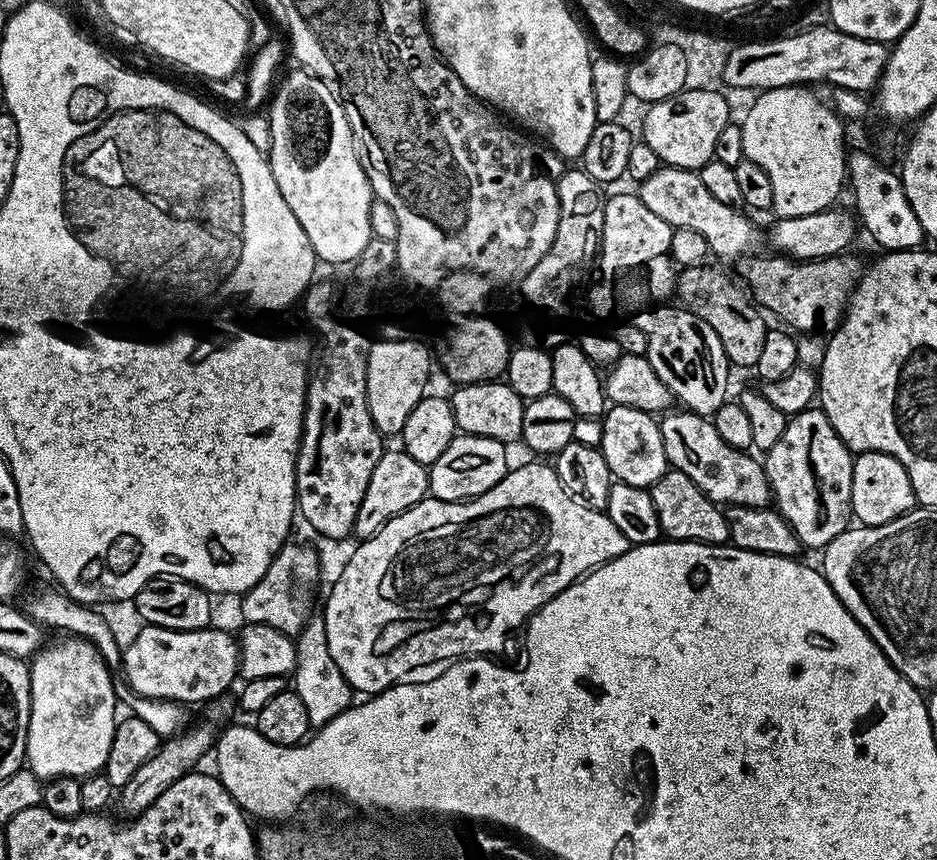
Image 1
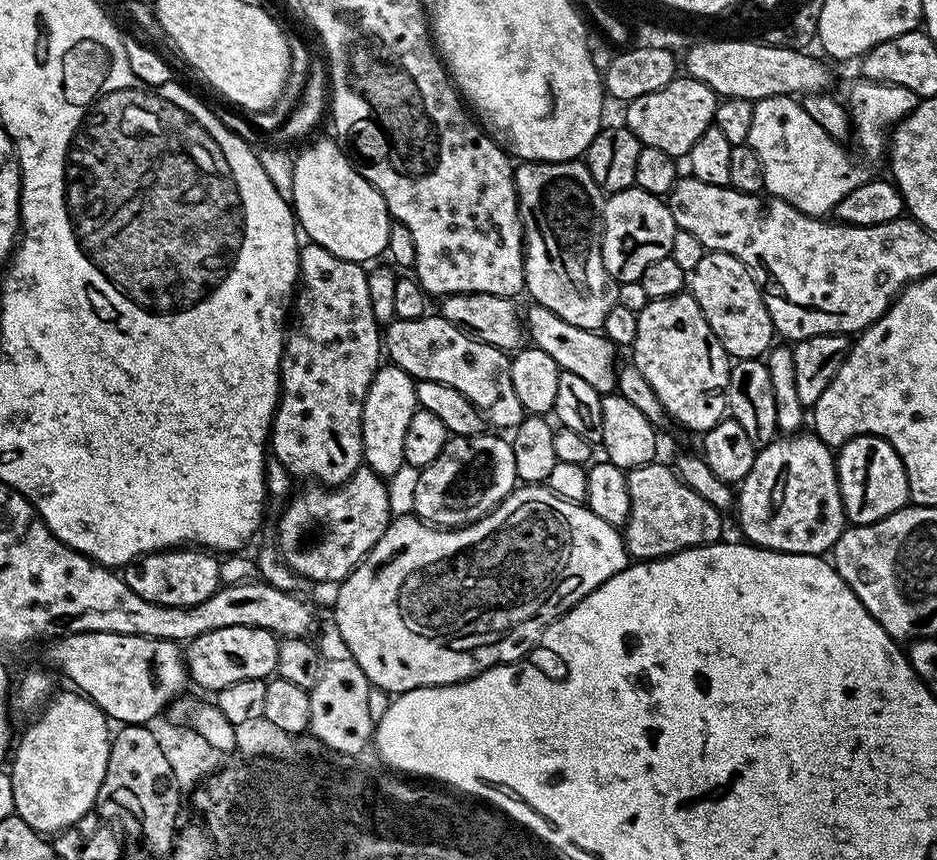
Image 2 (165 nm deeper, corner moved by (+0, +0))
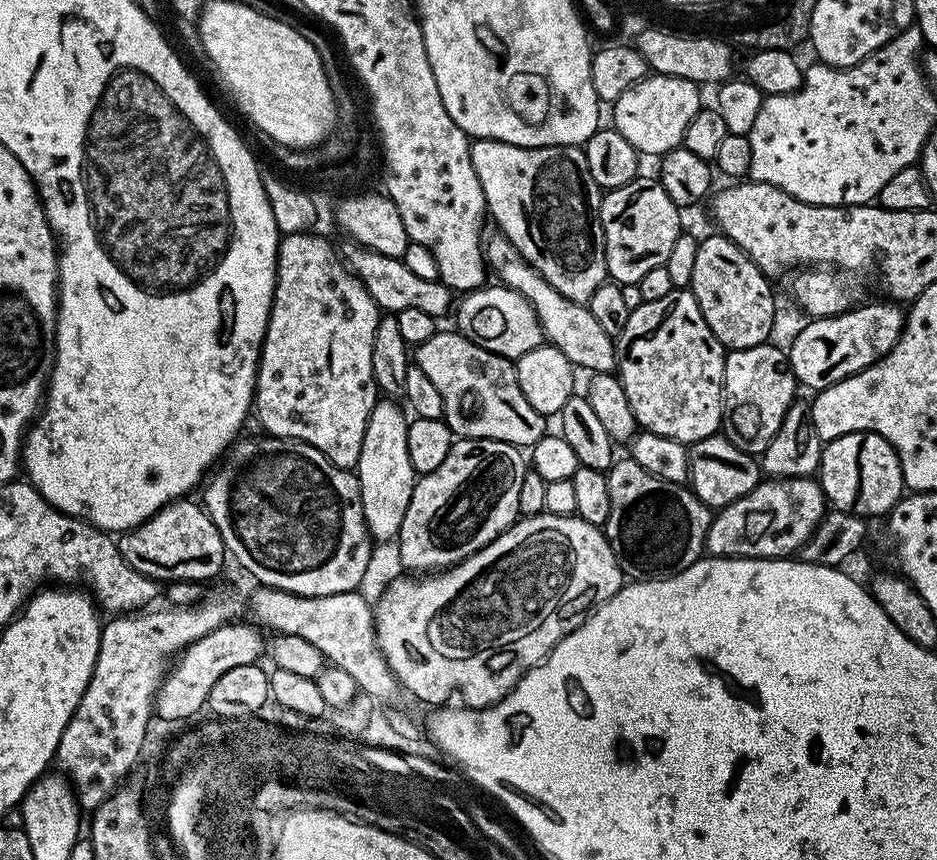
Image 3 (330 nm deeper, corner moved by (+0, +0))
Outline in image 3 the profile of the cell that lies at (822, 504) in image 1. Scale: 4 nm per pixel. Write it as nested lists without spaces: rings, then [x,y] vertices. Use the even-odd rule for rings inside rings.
[[[807,476],[778,480],[775,478],[761,479],[750,494],[730,502],[725,508],[713,515],[712,525],[706,534],[704,543],[707,555],[727,556],[730,560],[774,560],[788,558],[799,553],[800,547],[808,541],[808,536],[820,525],[826,511],[824,492],[815,479]]]

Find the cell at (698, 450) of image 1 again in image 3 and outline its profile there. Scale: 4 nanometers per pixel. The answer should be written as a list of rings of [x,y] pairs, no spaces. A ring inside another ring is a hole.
[[[499,234],[490,236],[486,240],[487,267],[491,271],[493,268],[500,275],[499,283],[503,287],[515,288],[528,299],[530,306],[534,306],[534,314],[538,314],[538,322],[544,331],[545,341],[551,347],[562,350],[562,354],[566,354],[566,358],[577,369],[585,368],[585,373],[615,373],[617,366],[614,338],[610,334],[606,334],[606,330],[602,330],[602,326],[598,326],[598,321],[594,319],[594,314],[590,314],[588,307],[583,304],[575,304],[573,300],[567,300],[562,294],[558,294],[548,285],[546,278],[542,278],[542,274],[538,274],[538,270],[534,270],[534,266],[530,266],[524,261],[522,254],[518,254],[518,250],[514,250],[514,246],[506,237]]]

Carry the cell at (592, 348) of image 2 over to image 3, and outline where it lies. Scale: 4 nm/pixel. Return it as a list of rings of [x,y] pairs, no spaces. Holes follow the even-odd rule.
[[[485,286],[463,293],[454,308],[454,328],[470,342],[482,346],[482,350],[490,350],[515,362],[522,358],[522,354],[530,354],[530,350],[545,343],[544,331],[538,322],[538,314],[534,314],[534,306],[530,306],[524,295],[515,288],[495,287]]]

